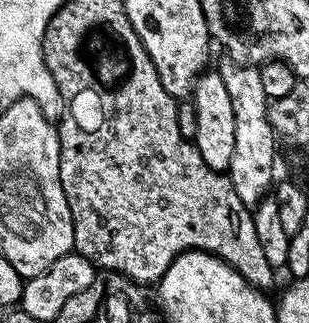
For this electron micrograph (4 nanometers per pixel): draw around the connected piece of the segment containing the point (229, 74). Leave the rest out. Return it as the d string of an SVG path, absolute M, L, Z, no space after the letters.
M225 59L219 66L223 84L227 86L227 95L231 95L231 107L235 111L235 152L227 176L235 187L235 193L243 203L255 207L270 192L274 184L273 160L277 157L278 138L268 121L268 107L271 99L263 91L263 79L260 68L242 65L233 59Z

